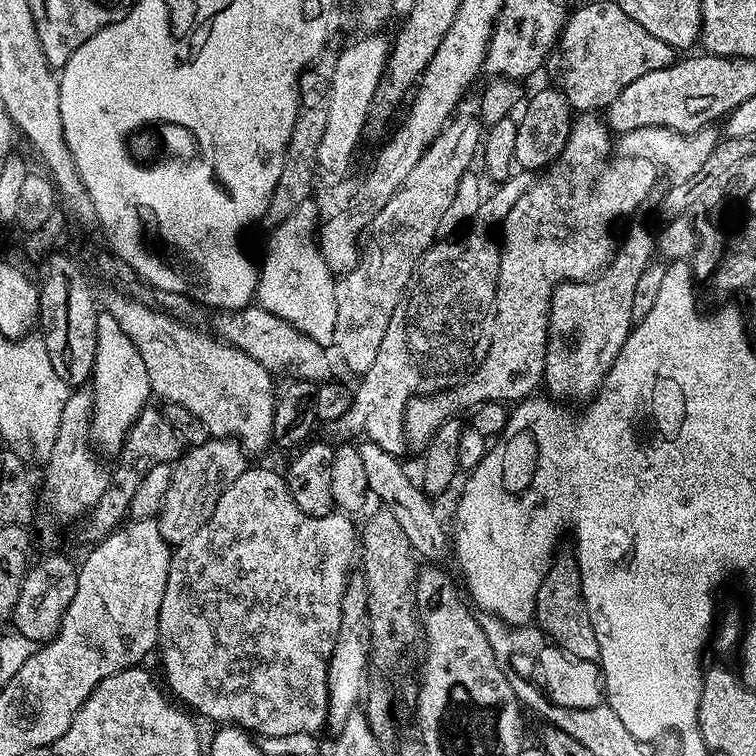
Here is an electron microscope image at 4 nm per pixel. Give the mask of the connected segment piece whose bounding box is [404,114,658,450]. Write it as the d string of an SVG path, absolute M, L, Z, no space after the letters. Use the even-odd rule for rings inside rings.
M580 114L573 119L559 160L541 175L545 176L537 184L536 181L529 183L518 202L514 202L510 214L506 214L502 221L504 240L499 241L500 265L494 305L496 321L492 324L492 341L484 352L484 361L481 364L479 361L460 383L451 388L434 392L431 396L415 396L408 401L404 411L404 439L409 449L425 448L438 426L460 414L456 412L464 412L467 408L468 412L488 401L526 400L541 387L552 291L566 280L591 280L597 272L601 272L611 262L618 247L617 237L612 237L612 227L623 216L630 215L651 194L658 176L657 167L642 157L617 155L616 160L608 160L608 155L614 152L614 136L608 124L598 117L596 114Z

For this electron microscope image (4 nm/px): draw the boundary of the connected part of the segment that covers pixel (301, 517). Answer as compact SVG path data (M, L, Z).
M249 466L242 474L242 478L237 478L237 480L226 489L222 494L222 498L218 498L218 502L214 506L214 514L210 514L210 518L201 526L198 530L198 534L194 534L186 542L175 545L172 561L170 562L170 570L166 578L166 594L162 594L162 610L158 618L158 630L160 631L158 653L160 652L161 658L164 659L165 677L163 676L163 679L166 681L166 684L166 679L168 679L169 685L167 684L167 687L170 689L171 695L175 697L181 705L187 706L193 713L201 712L208 720L220 720L216 722L223 722L228 726L235 725L235 727L245 729L249 733L255 734L260 738L264 736L294 734L295 731L316 734L319 733L319 728L323 729L325 727L328 718L328 660L332 657L334 642L338 638L338 622L342 618L342 594L344 593L344 587L348 584L348 577L350 575L350 569L348 569L348 567L351 566L352 560L354 564L354 557L358 552L358 528L355 523L352 525L352 520L353 517L351 515L345 514L339 510L333 510L333 512L326 514L322 518L314 518L310 514L302 514L302 510L298 510L298 502L294 502L294 498L290 498L287 479L285 479L281 473L279 476L272 468L256 468L256 466Z

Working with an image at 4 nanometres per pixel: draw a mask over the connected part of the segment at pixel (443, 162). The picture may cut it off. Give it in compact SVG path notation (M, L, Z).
M475 115L459 116L448 121L426 154L418 158L418 166L410 170L406 180L394 190L382 210L374 214L360 238L356 265L335 281L337 318L333 330L334 351L355 374L370 370L370 365L374 363L382 346L382 338L386 338L386 326L390 326L390 314L394 314L394 306L398 306L398 298L404 293L414 266L437 239L436 231L444 215L451 210L456 191L472 159L475 156L477 159L482 144L481 121Z

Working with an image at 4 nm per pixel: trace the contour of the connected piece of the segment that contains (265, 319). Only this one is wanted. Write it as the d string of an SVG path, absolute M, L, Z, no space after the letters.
M249 306L239 310L224 310L216 320L215 335L228 344L233 344L242 354L250 354L266 371L292 371L293 377L313 382L324 382L328 376L328 352L318 342L311 340L299 327L268 313L259 306Z

